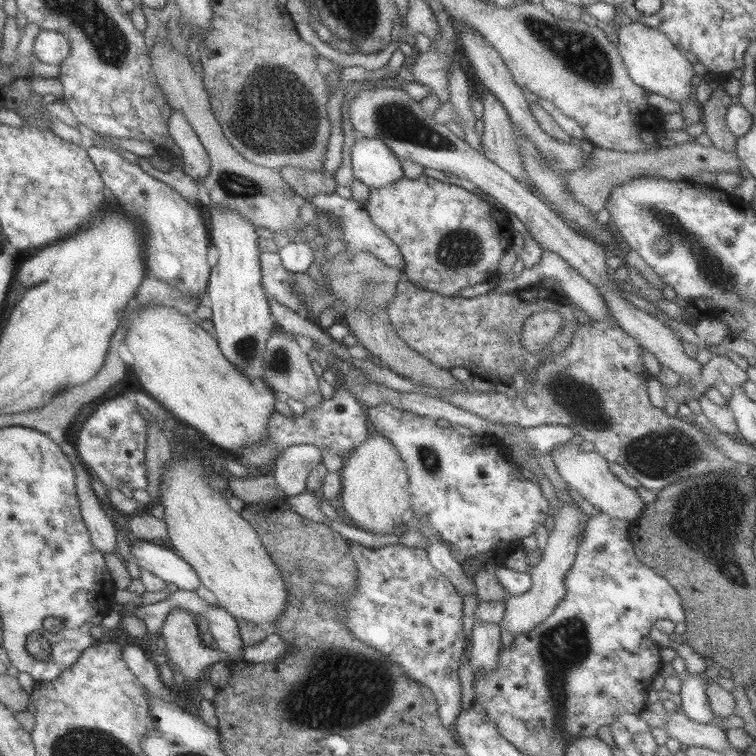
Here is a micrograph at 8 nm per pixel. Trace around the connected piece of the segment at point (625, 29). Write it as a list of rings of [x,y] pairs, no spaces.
[[[632,21],[630,25],[620,26],[618,30],[618,48],[634,84],[648,93],[664,96],[678,104],[690,99],[690,95],[695,91],[692,86],[695,71],[692,69],[693,64],[686,59],[685,52],[676,48],[663,32],[640,22]]]

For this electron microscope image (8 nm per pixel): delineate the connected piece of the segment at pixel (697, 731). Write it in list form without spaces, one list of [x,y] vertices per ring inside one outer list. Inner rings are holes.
[[[667,713],[664,726],[670,737],[689,747],[704,747],[728,754],[731,745],[726,731],[714,724],[698,724],[684,713]]]

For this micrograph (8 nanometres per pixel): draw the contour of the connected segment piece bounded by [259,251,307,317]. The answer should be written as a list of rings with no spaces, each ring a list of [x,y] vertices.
[[[261,252],[259,254],[262,288],[265,293],[294,312],[300,313],[303,317],[307,316],[307,310],[303,302],[292,293],[291,279],[292,272],[282,266],[281,256],[277,252]]]

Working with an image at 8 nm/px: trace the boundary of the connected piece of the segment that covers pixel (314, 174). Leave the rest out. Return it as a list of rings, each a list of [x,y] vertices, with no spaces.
[[[286,165],[280,170],[281,177],[295,190],[295,193],[310,200],[318,193],[334,193],[337,187],[335,180],[335,172],[328,172],[326,170],[308,170],[300,167],[293,167]]]

